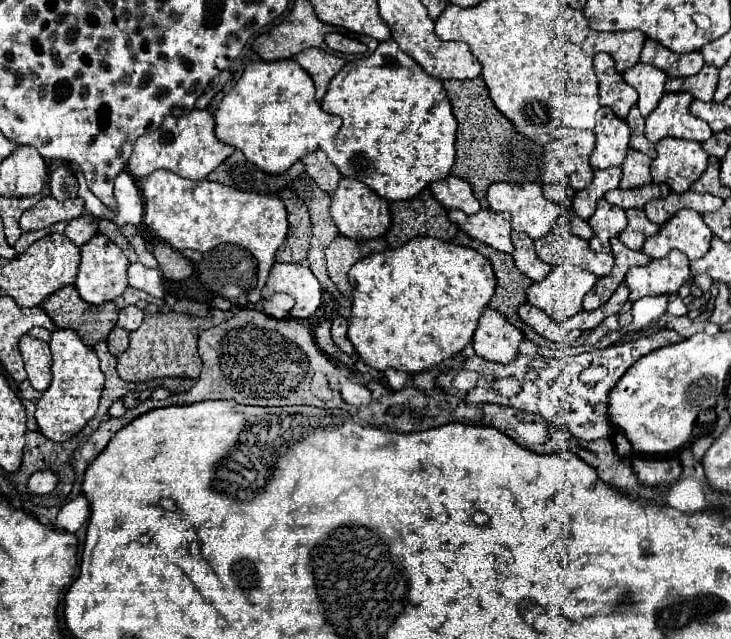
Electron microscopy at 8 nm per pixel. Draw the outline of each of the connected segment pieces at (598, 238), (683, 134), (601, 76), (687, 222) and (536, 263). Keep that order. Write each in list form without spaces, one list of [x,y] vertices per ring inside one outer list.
[[[601,198],[597,202],[597,212],[589,218],[589,226],[595,232],[595,238],[589,240],[589,246],[595,252],[611,252],[609,240],[625,230],[627,216],[621,208],[613,206],[613,204],[609,204],[607,200]]]
[[[687,92],[665,94],[655,112],[645,118],[645,136],[653,144],[667,136],[705,142],[713,132],[707,122],[689,112],[691,102],[693,96],[689,96]]]
[[[597,54],[593,68],[599,80],[599,104],[609,106],[617,118],[625,120],[629,108],[637,102],[637,90],[617,74],[615,62],[609,54]]]
[[[681,210],[661,224],[659,232],[645,240],[643,252],[649,258],[663,258],[669,250],[681,250],[689,260],[701,258],[709,250],[713,232],[703,222],[701,214],[693,210]]]
[[[511,232],[511,240],[513,240],[513,244],[515,244],[515,252],[513,252],[515,266],[517,266],[527,278],[531,278],[533,282],[543,280],[543,278],[551,272],[551,266],[545,264],[543,260],[539,260],[539,256],[535,254],[533,240],[531,240],[527,234],[521,234],[521,232]]]

